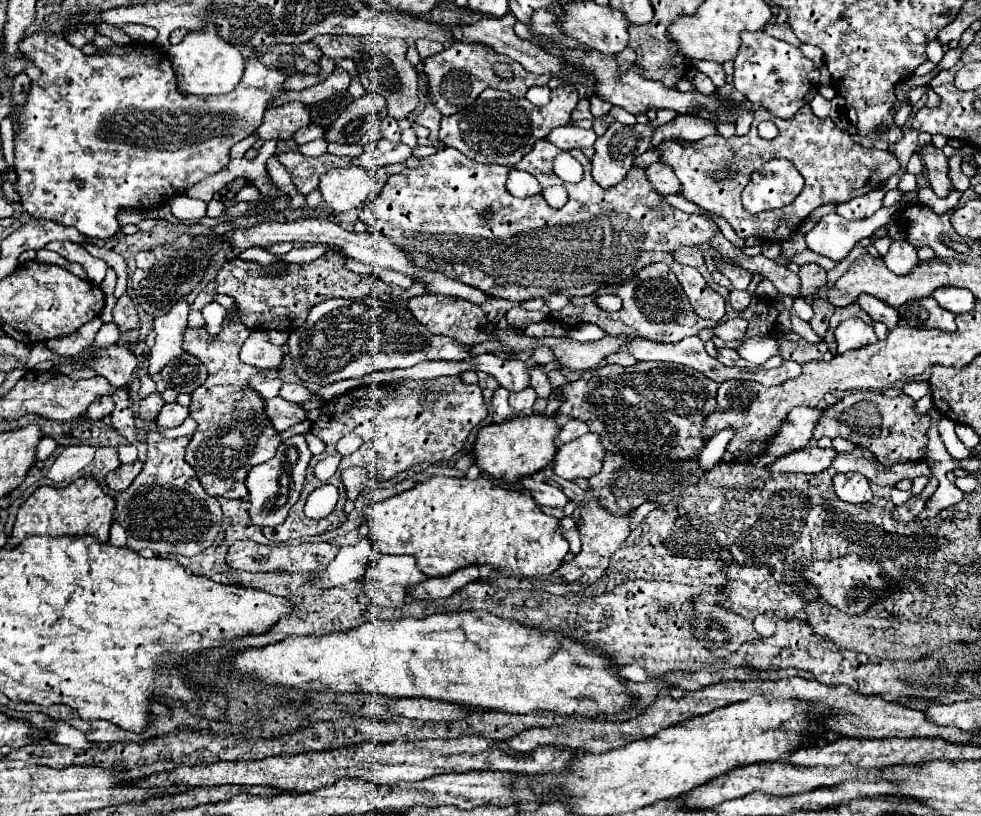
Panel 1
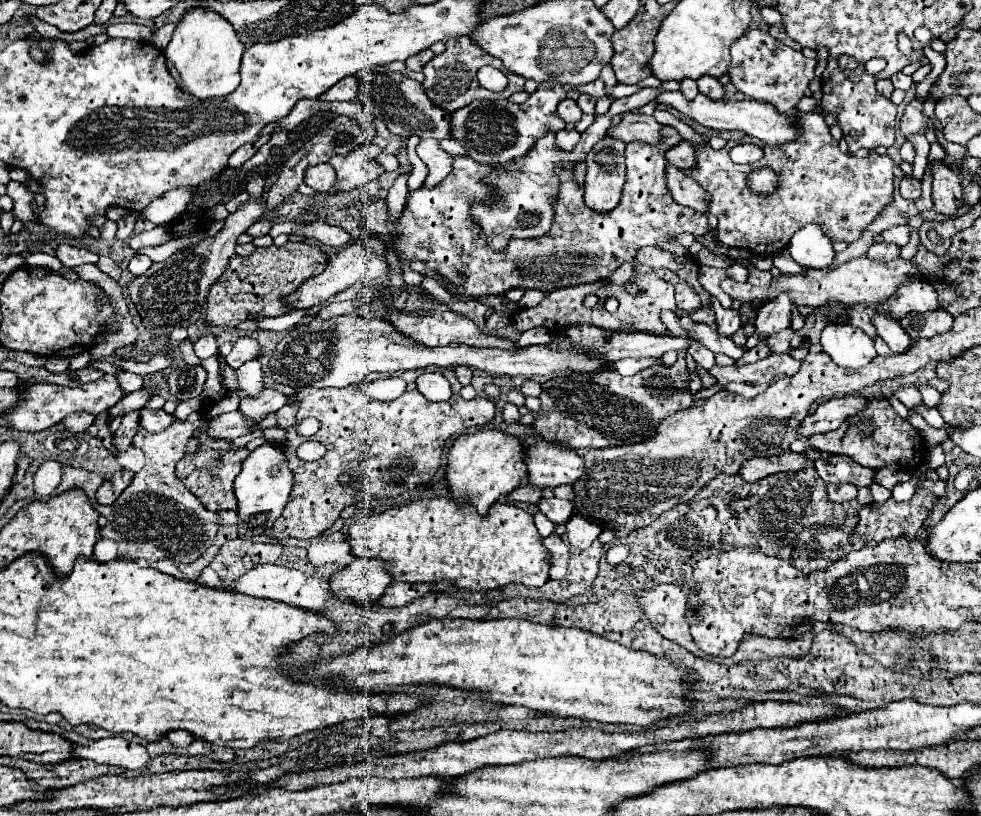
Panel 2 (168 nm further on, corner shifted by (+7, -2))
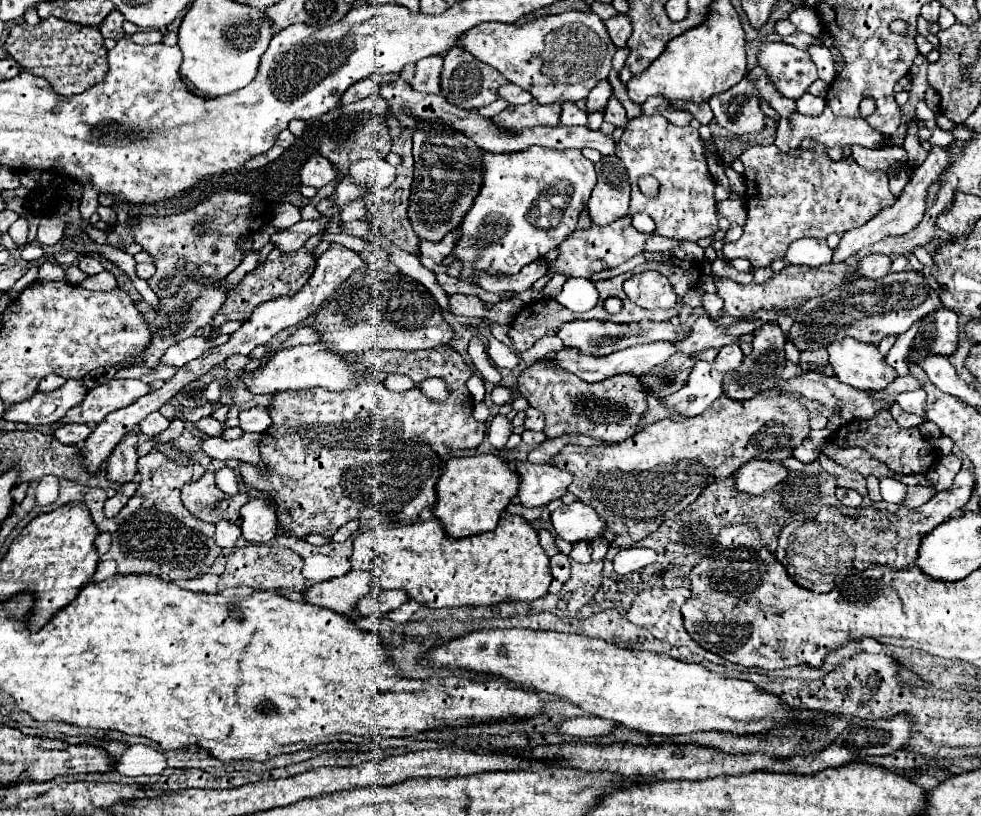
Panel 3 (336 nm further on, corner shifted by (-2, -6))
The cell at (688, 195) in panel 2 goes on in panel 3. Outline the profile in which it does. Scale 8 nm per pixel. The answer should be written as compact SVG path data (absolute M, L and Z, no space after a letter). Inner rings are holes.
M725 199L725 201L719 201L717 205L717 215L719 217L725 217L729 223L739 223L739 225L745 225L745 217L747 217L747 209L745 209L745 201L731 201L731 199Z

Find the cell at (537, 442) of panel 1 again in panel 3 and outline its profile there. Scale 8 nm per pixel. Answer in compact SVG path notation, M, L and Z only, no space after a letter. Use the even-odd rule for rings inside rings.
M497 453L473 455L473 457L451 457L445 473L437 483L437 505L435 515L441 519L447 535L467 537L483 531L493 531L499 523L501 513L513 501L521 485L517 471L511 469L509 461Z

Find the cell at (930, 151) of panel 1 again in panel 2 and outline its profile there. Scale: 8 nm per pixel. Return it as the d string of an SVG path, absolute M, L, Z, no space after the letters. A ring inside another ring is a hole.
M934 163L932 167L932 201L934 211L946 217L956 217L958 209L964 205L964 187L960 177L944 163Z

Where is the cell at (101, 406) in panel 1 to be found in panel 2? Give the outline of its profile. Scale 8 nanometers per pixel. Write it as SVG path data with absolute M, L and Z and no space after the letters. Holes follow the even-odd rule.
M70 413L68 417L64 417L64 421L62 421L62 427L64 429L68 429L68 431L72 431L72 433L82 433L82 431L86 431L92 423L94 423L94 415L90 415L90 413Z

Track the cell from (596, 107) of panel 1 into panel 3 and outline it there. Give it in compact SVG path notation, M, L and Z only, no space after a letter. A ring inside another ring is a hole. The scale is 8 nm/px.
M601 81L601 85L597 85L587 97L587 113L603 111L609 97L611 97L611 85L609 85L609 81Z

